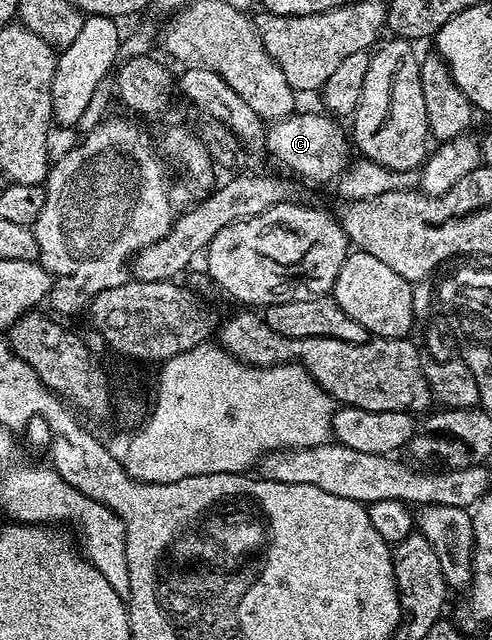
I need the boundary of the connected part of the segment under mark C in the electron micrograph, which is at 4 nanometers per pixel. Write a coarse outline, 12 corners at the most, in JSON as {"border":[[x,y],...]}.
{"border":[[300,111],[272,122],[265,147],[295,174],[334,182],[351,161],[336,120]]}

